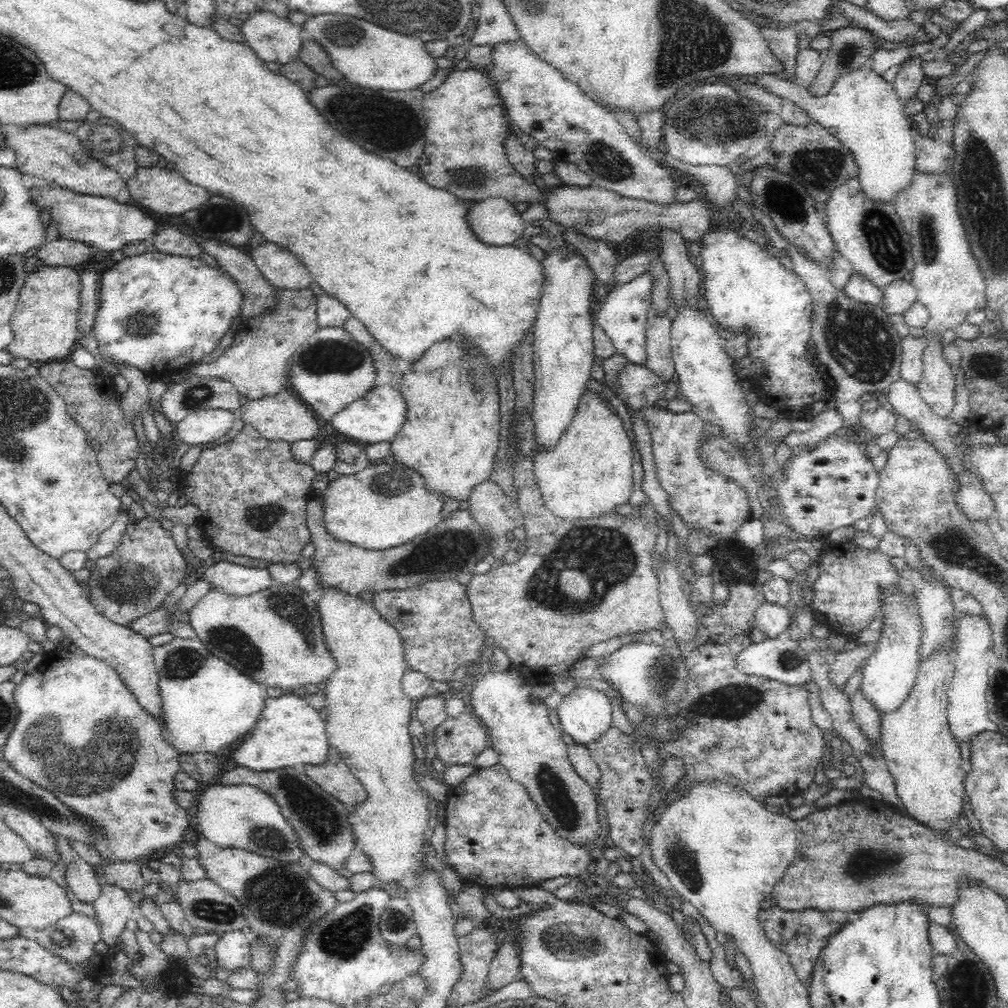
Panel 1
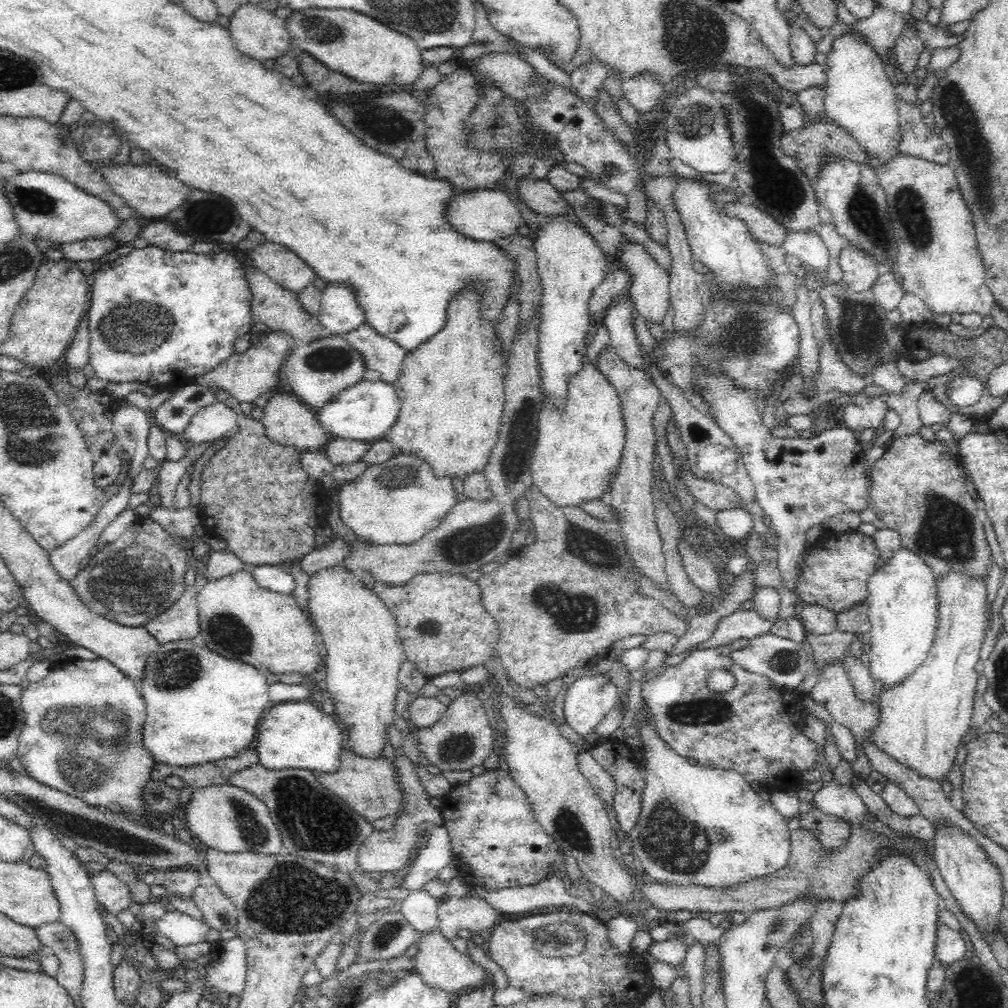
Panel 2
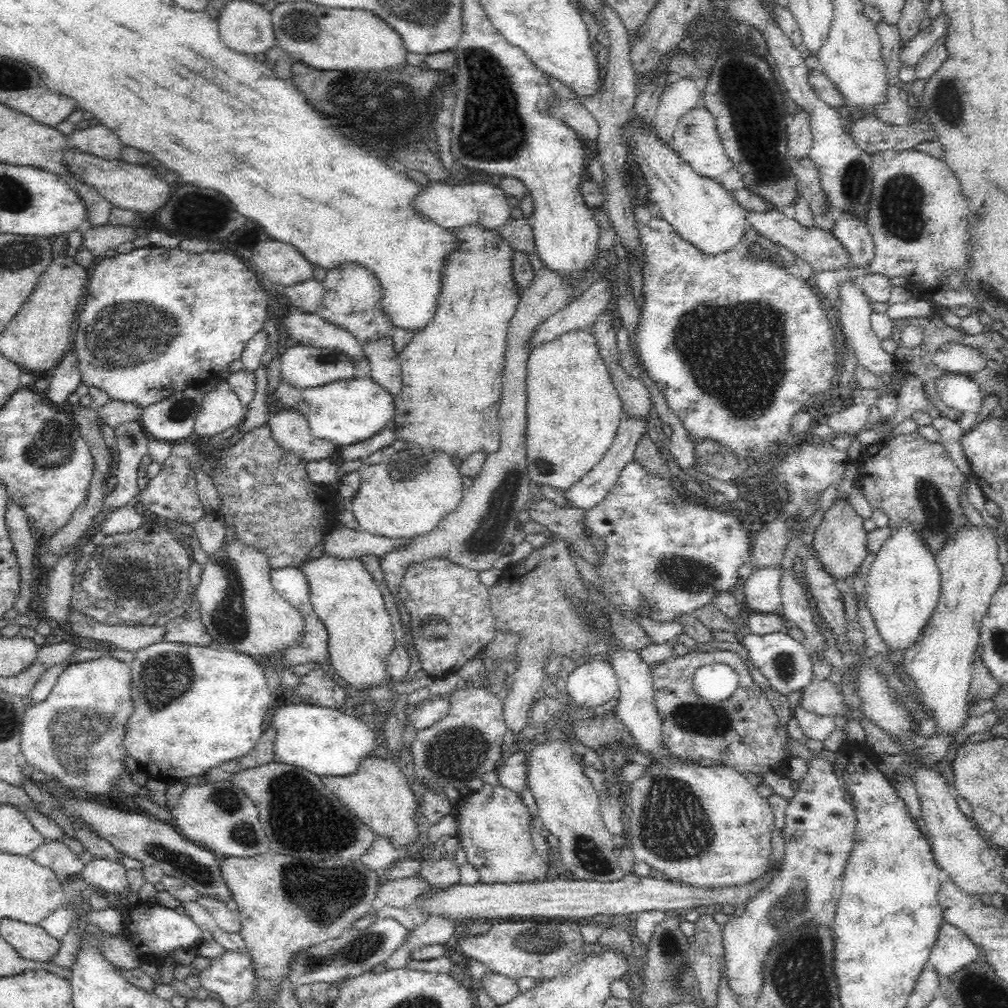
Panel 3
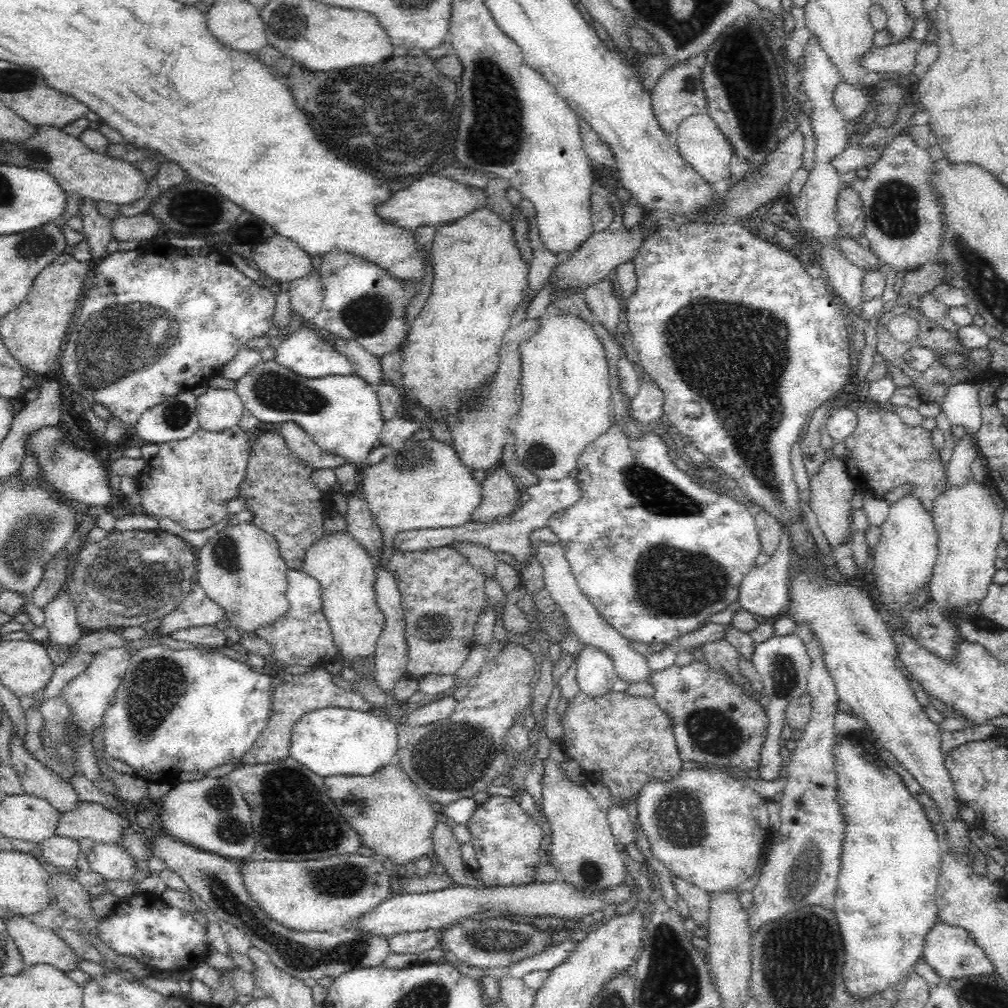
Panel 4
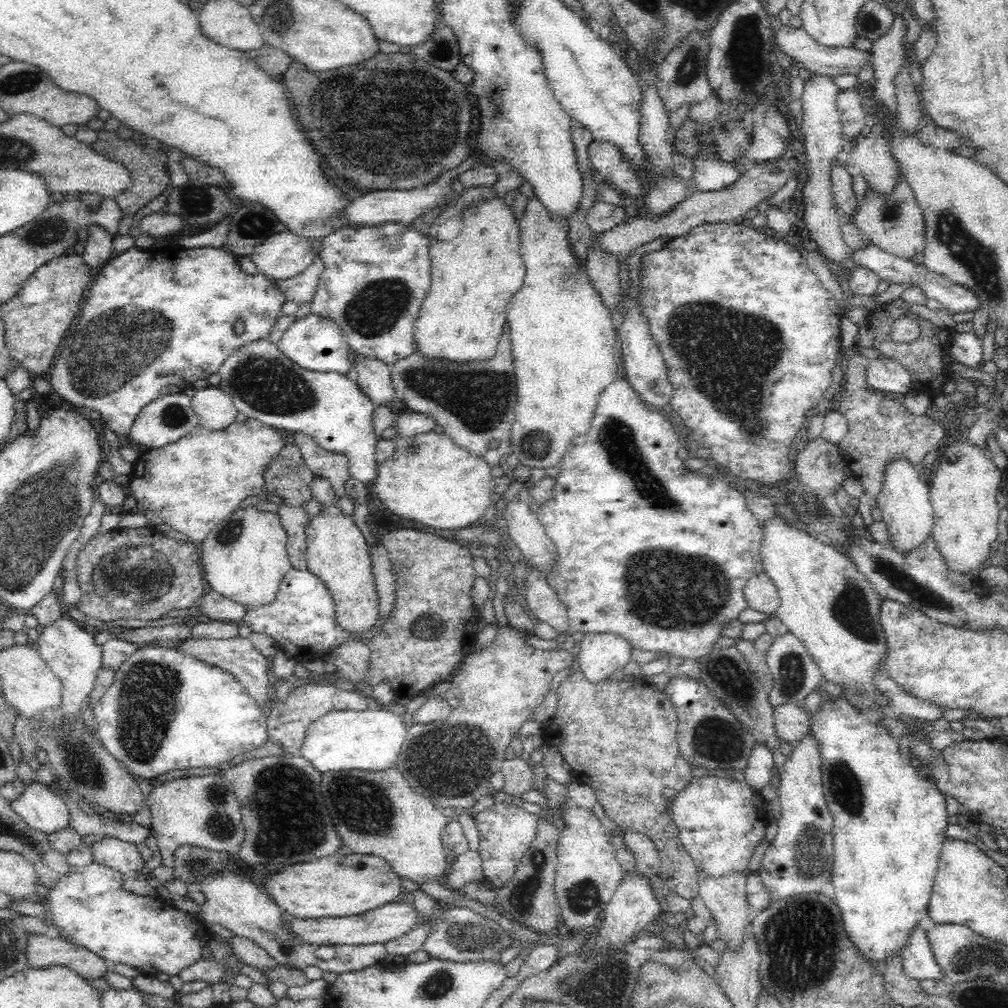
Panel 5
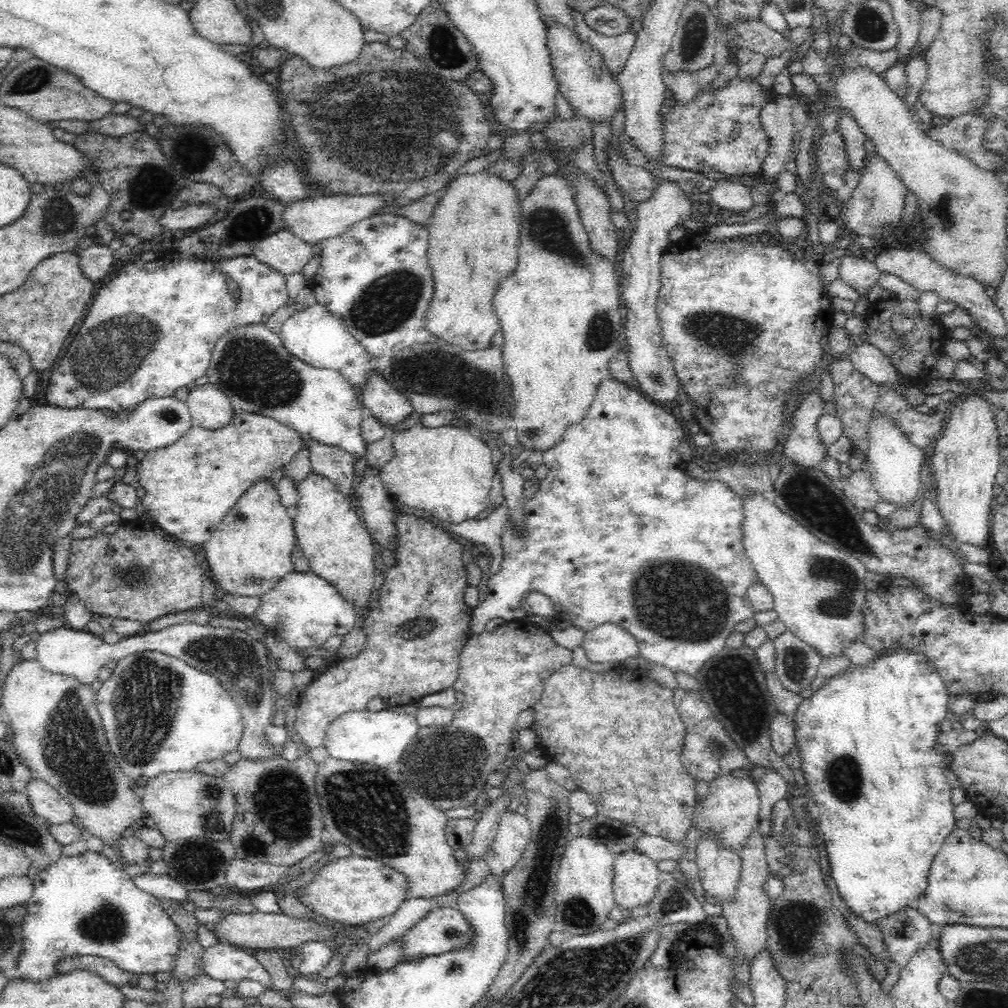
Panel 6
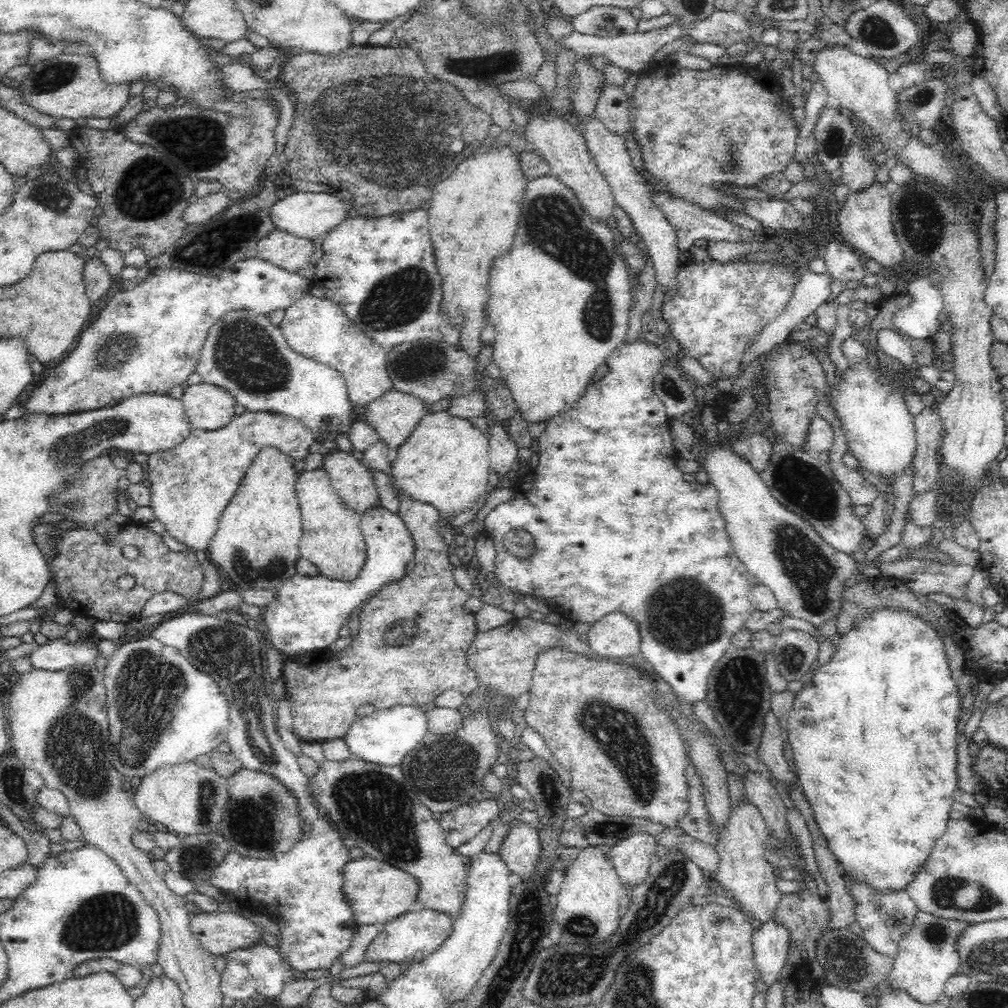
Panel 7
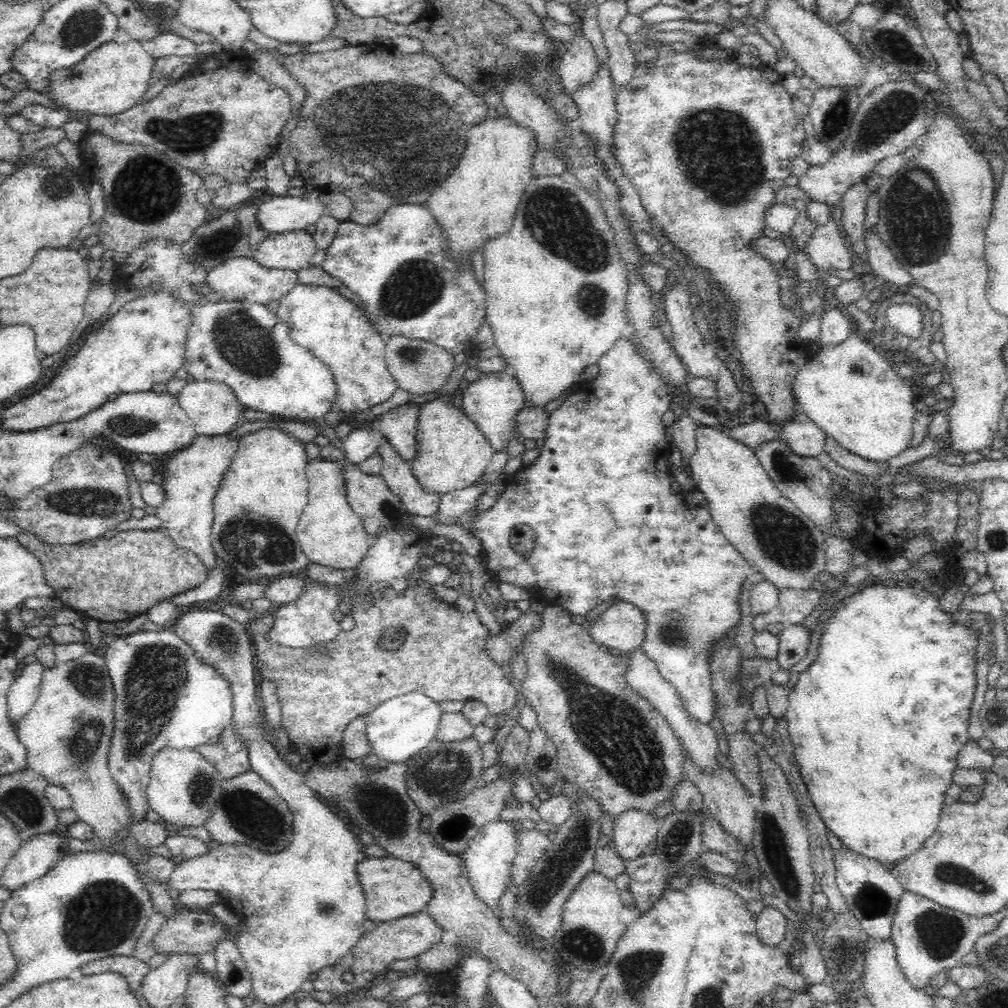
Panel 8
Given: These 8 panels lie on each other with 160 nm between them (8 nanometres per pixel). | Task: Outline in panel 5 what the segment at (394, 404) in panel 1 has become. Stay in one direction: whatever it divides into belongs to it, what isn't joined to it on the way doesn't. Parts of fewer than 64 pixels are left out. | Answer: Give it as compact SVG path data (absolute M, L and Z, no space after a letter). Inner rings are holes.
M256 339L238 348L225 359L222 370L219 370L220 388L232 399L237 412L242 412L247 418L260 421L263 425L279 428L293 433L303 433L312 437L314 442L324 450L343 454L347 458L349 473L363 482L370 491L375 482L378 463L375 459L376 445L379 439L372 425L375 404L360 390L352 375L338 374L332 371L316 372L306 370L286 358L280 349L269 340Z

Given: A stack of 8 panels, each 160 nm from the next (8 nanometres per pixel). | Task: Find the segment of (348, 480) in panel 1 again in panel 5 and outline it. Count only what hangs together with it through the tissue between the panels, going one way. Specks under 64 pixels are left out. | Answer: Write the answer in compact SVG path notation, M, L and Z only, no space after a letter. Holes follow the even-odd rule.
M428 432L412 438L396 438L394 454L376 468L370 493L372 499L399 518L454 530L477 523L486 513L495 488L494 480L491 466L483 458L456 446L446 434Z

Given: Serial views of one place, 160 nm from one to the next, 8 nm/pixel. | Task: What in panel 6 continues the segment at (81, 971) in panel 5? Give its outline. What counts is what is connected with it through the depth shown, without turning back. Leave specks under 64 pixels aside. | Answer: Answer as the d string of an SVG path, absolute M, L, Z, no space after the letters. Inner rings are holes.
M76 955L75 957L63 957L55 965L57 974L66 974L72 970L85 970L100 975L107 983L115 987L128 983L132 973L118 968L111 960L94 955Z

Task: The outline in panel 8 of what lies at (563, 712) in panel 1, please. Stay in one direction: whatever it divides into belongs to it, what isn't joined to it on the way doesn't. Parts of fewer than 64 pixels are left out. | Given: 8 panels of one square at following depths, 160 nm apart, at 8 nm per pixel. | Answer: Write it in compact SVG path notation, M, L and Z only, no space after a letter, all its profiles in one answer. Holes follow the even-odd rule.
M613 602L593 624L589 635L608 650L620 650L622 654L627 654L642 649L646 619L632 603Z

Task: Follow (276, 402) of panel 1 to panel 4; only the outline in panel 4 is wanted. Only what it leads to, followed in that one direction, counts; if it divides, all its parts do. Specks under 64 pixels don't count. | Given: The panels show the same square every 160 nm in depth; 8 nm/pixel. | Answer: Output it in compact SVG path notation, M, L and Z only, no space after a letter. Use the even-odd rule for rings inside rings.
M280 422L279 434L284 437L287 447L296 457L312 469L332 469L346 462L345 457L321 449L302 427L295 422Z

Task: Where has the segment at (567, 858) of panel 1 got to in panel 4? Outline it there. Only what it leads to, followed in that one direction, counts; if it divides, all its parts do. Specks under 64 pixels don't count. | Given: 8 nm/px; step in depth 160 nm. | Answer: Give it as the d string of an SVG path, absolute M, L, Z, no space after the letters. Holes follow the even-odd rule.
M489 795L482 803L478 804L472 816L467 820L470 831L471 845L475 850L479 864L479 880L484 886L510 886L528 884L533 878L534 867L540 862L540 842L542 842L542 830L536 819L527 815L513 797L502 795Z

